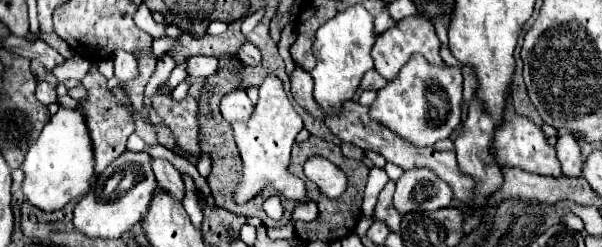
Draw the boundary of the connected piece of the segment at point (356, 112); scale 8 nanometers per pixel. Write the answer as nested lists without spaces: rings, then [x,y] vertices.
[[[346,102],[344,110],[340,116],[332,116],[332,132],[342,140],[342,142],[350,142],[356,144],[362,150],[372,150],[376,154],[382,154],[388,162],[404,168],[404,170],[414,170],[414,168],[432,168],[444,182],[448,182],[454,190],[454,196],[462,202],[470,202],[472,200],[472,192],[474,192],[474,180],[470,176],[464,176],[458,170],[456,164],[456,156],[454,152],[442,152],[436,148],[416,148],[414,144],[410,144],[408,140],[400,138],[398,134],[394,134],[390,128],[382,126],[380,122],[370,118],[370,106],[362,106],[360,102]]]

